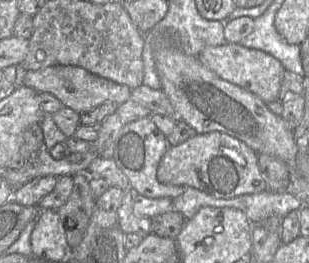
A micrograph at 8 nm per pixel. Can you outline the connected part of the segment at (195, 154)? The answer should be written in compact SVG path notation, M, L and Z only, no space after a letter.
M195 133L185 142L168 147L158 165L157 180L168 185L193 187L219 199L256 194L267 190L257 157L252 148L226 133Z

